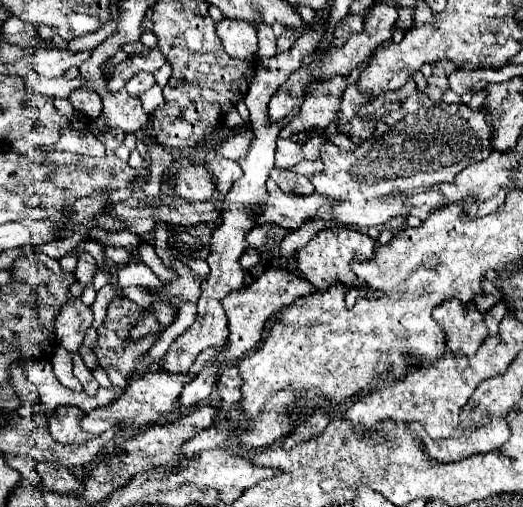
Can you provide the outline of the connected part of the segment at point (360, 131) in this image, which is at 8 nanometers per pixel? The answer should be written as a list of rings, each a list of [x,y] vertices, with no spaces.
[[[355,116],[351,122],[339,126],[339,130],[341,130],[343,134],[347,134],[355,144],[357,144],[357,142],[363,142],[365,138],[369,138],[369,136],[373,134],[373,126],[371,126],[369,122],[363,122],[359,116]]]

